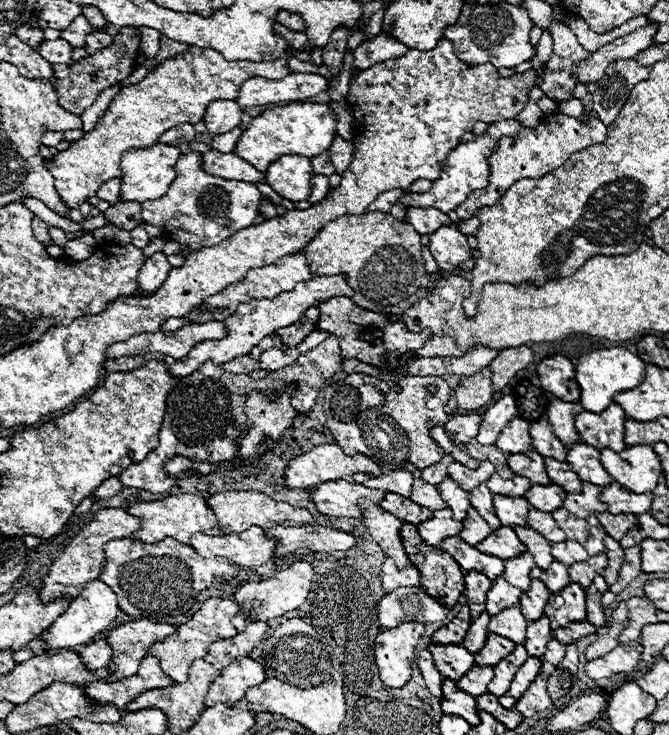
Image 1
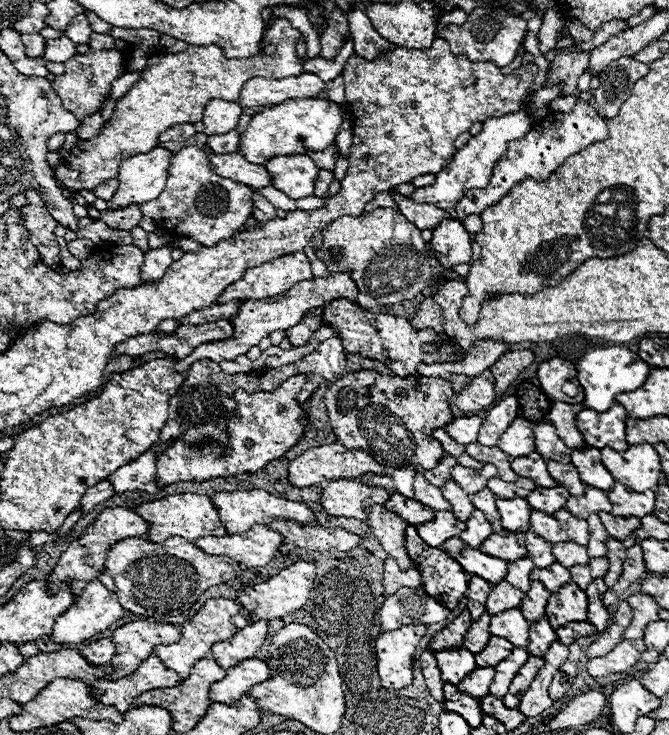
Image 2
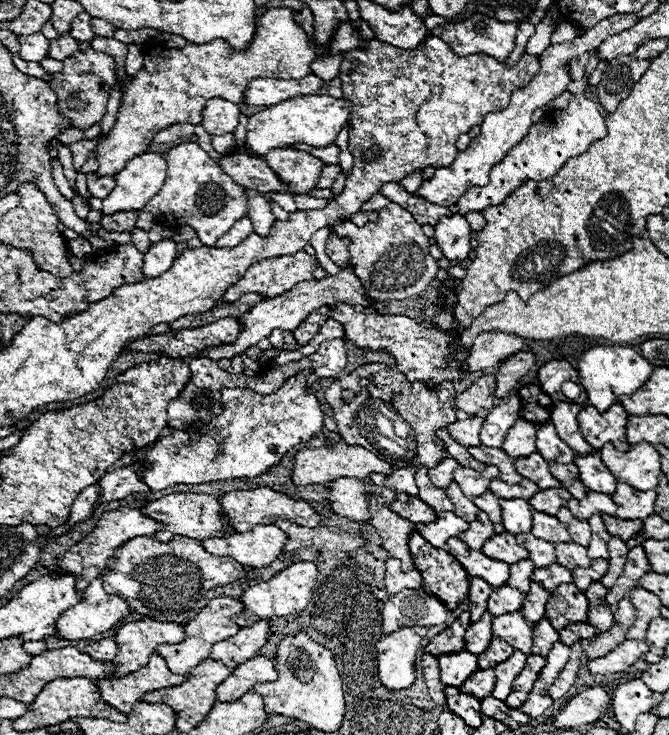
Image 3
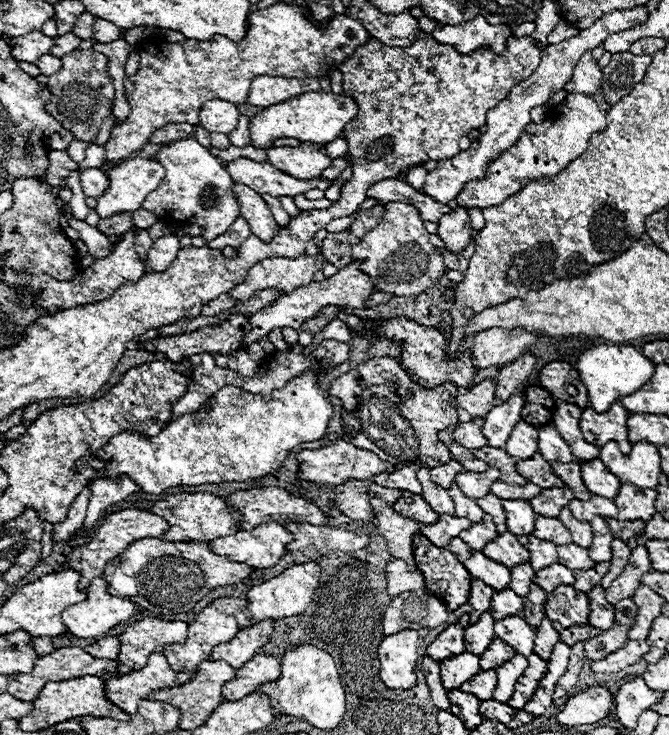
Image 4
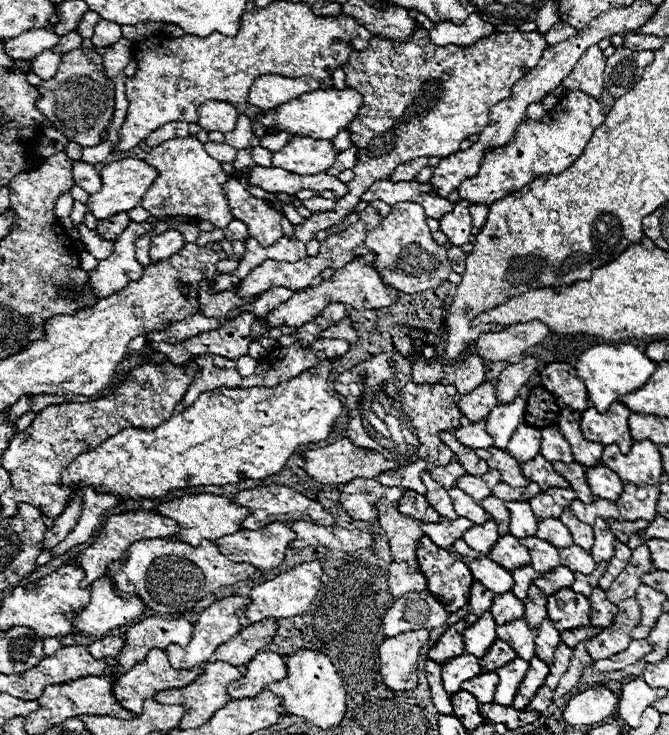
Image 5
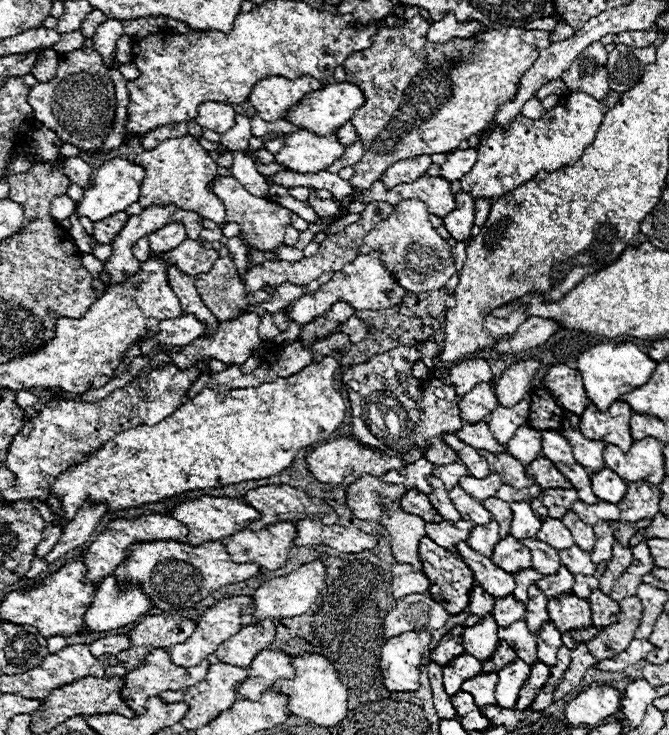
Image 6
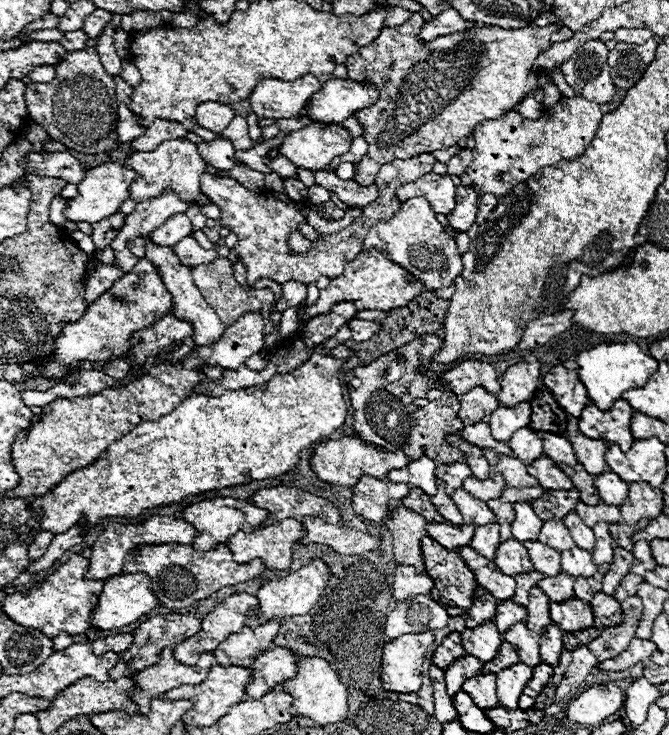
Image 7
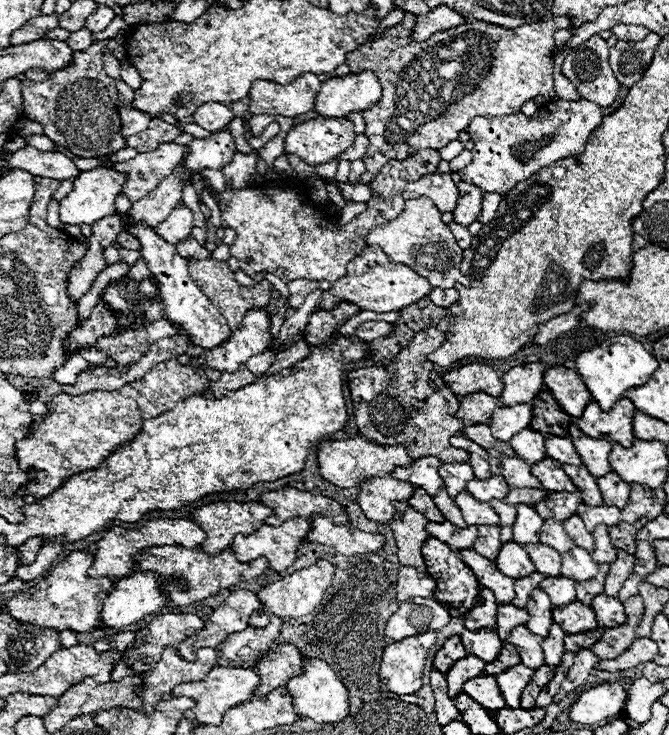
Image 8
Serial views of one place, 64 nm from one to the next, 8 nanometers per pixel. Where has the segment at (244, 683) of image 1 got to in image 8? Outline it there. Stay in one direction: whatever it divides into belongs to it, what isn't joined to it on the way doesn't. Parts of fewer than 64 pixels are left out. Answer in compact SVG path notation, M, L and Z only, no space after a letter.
M290 644L274 646L262 660L258 660L256 670L260 676L260 684L256 686L254 696L262 698L268 692L272 692L272 686L286 686L290 678L302 672L302 654L298 652L298 648Z

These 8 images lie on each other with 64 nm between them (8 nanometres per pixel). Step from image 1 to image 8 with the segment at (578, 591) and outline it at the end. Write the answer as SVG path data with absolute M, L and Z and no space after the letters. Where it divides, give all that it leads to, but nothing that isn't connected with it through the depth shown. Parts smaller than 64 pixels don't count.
M574 600L566 606L554 606L552 608L552 620L564 632L588 632L590 628L596 628L594 610L590 606L584 606L578 600Z

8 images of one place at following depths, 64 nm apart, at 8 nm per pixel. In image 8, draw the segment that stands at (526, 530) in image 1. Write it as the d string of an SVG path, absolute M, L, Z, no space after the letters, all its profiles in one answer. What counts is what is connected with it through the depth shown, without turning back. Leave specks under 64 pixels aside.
M526 544L524 546L530 560L534 560L536 572L542 572L546 576L560 576L560 554L554 552L554 548L546 544Z

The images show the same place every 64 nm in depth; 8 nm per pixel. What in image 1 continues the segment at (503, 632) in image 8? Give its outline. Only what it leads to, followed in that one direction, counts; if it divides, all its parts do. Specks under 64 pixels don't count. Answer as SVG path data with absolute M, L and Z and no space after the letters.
M498 576L496 580L492 580L492 588L486 596L486 612L490 616L494 616L504 608L516 606L520 602L520 594L522 594L522 590L510 586L502 576Z

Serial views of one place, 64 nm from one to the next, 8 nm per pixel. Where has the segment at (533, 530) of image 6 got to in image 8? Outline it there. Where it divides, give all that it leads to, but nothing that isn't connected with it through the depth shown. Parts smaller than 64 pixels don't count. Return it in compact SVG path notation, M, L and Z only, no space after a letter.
M516 504L516 522L512 524L512 534L518 544L532 544L538 540L538 532L542 530L544 520L536 514L536 510L528 504Z

